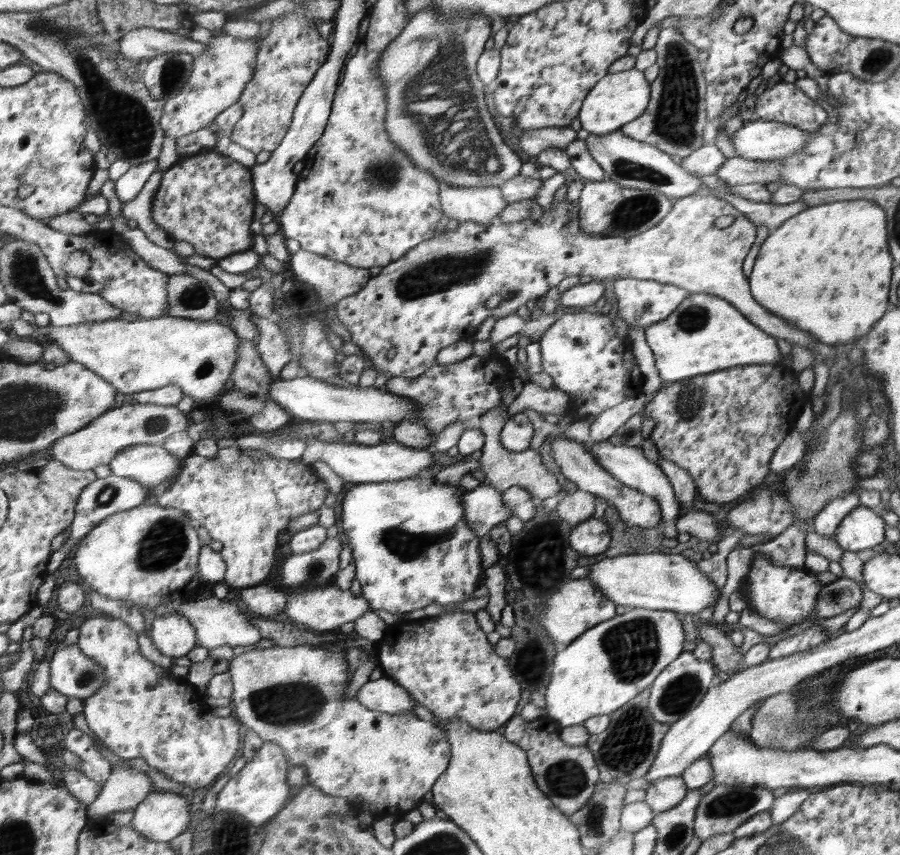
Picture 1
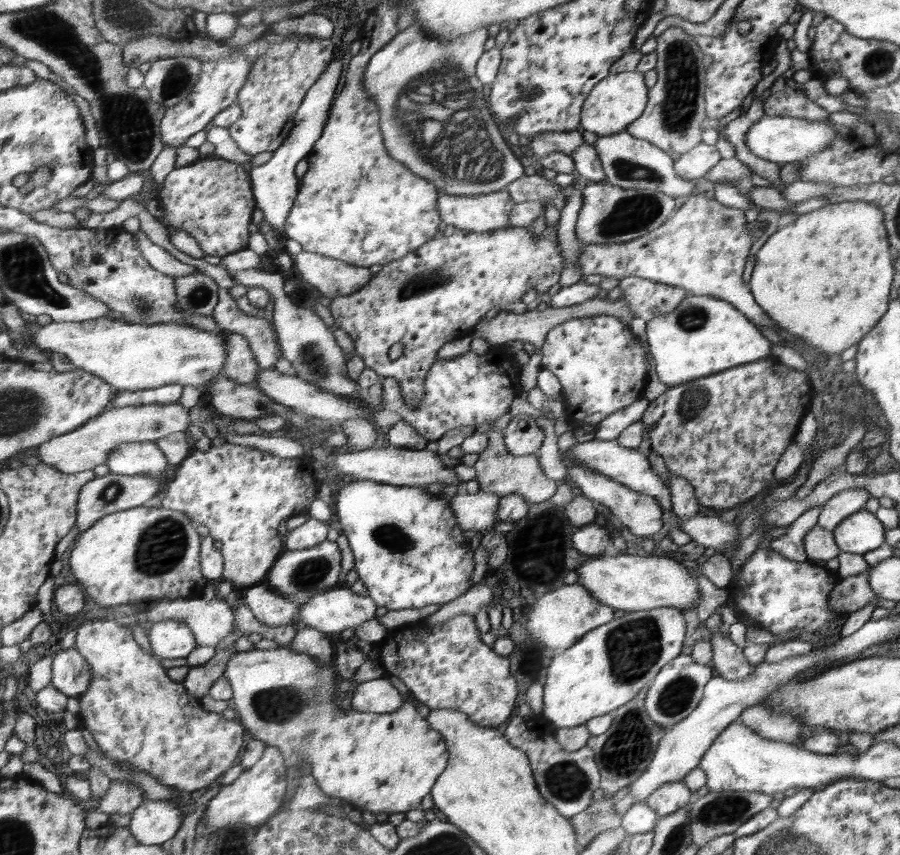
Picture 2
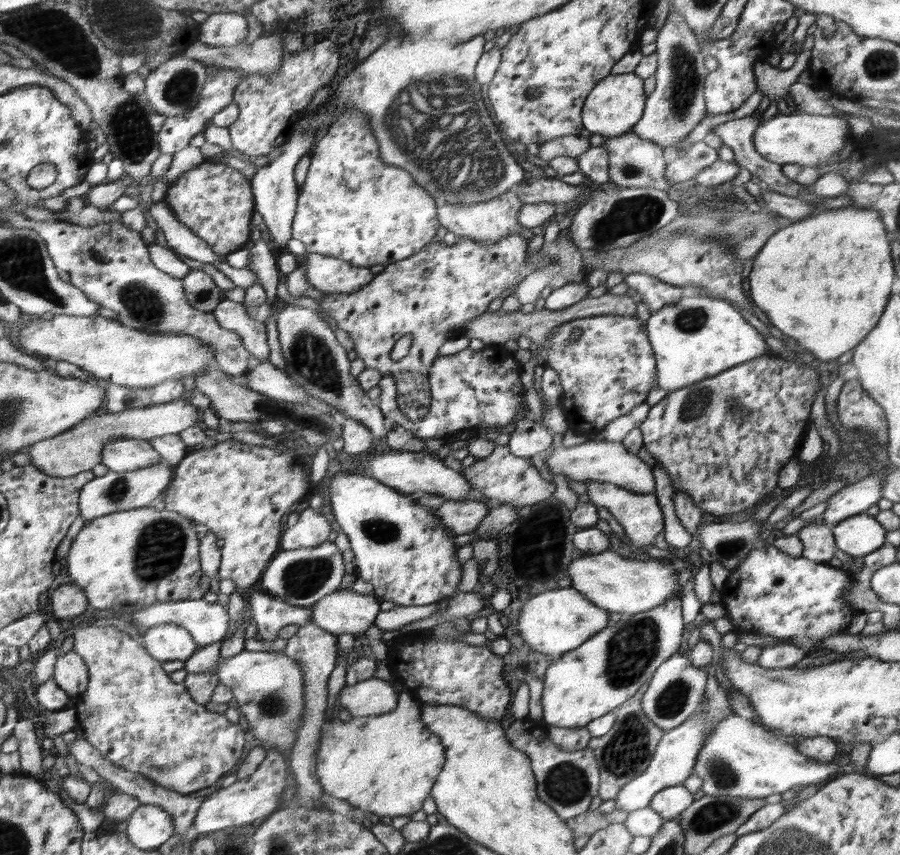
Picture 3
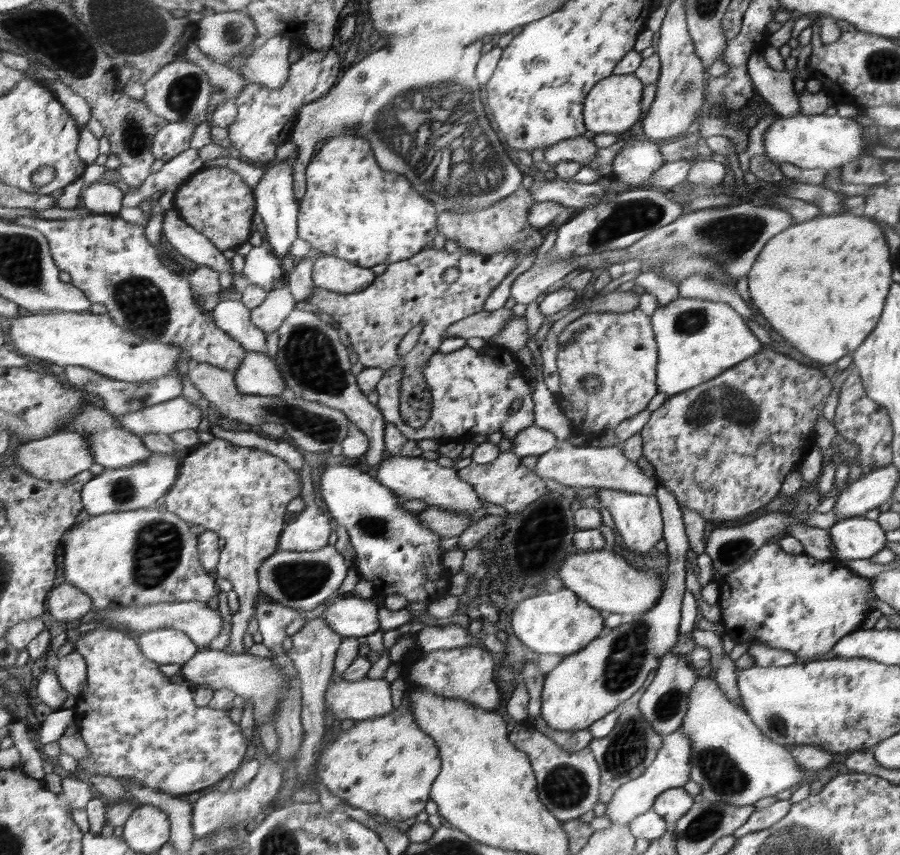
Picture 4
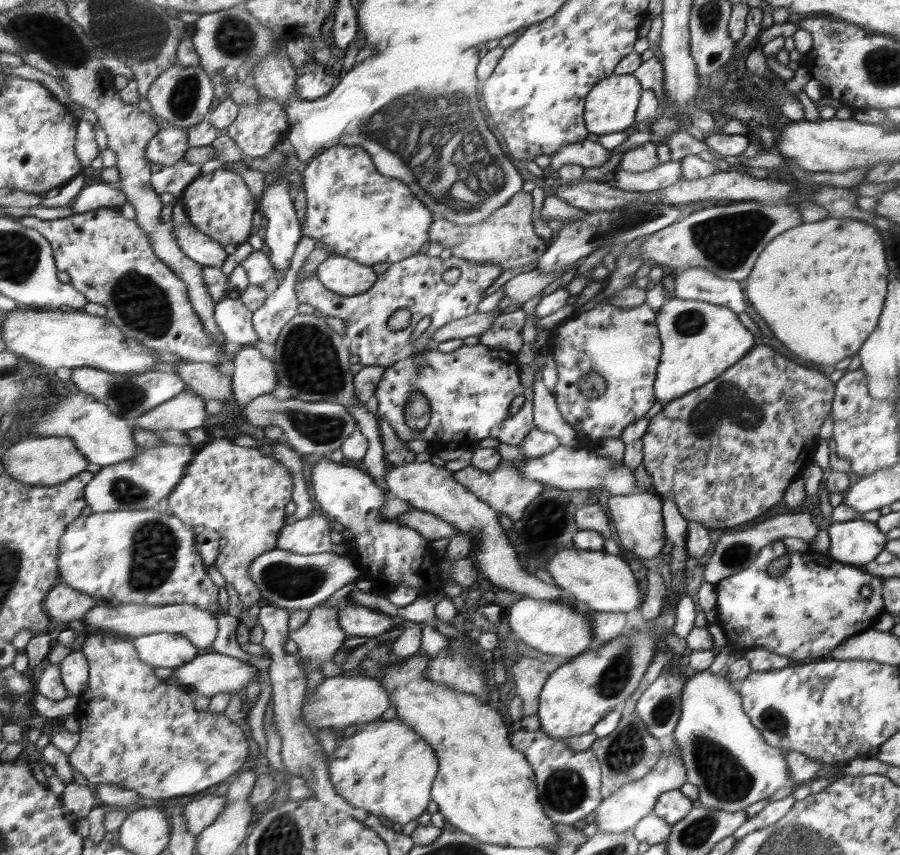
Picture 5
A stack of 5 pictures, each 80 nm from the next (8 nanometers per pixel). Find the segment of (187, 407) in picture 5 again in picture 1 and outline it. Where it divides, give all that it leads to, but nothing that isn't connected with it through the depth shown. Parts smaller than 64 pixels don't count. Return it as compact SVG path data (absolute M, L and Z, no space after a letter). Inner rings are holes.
M119 404L86 428L60 438L51 448L53 459L60 460L74 470L94 470L112 465L115 458L136 445L162 445L171 434L186 430L188 418L176 406L154 404Z

